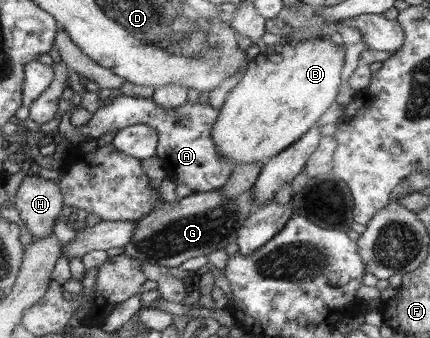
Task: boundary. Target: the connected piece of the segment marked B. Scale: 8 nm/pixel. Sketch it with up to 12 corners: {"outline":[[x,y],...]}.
{"outline":[[337,36],[266,47],[212,135],[233,165],[305,135],[341,87]]}

